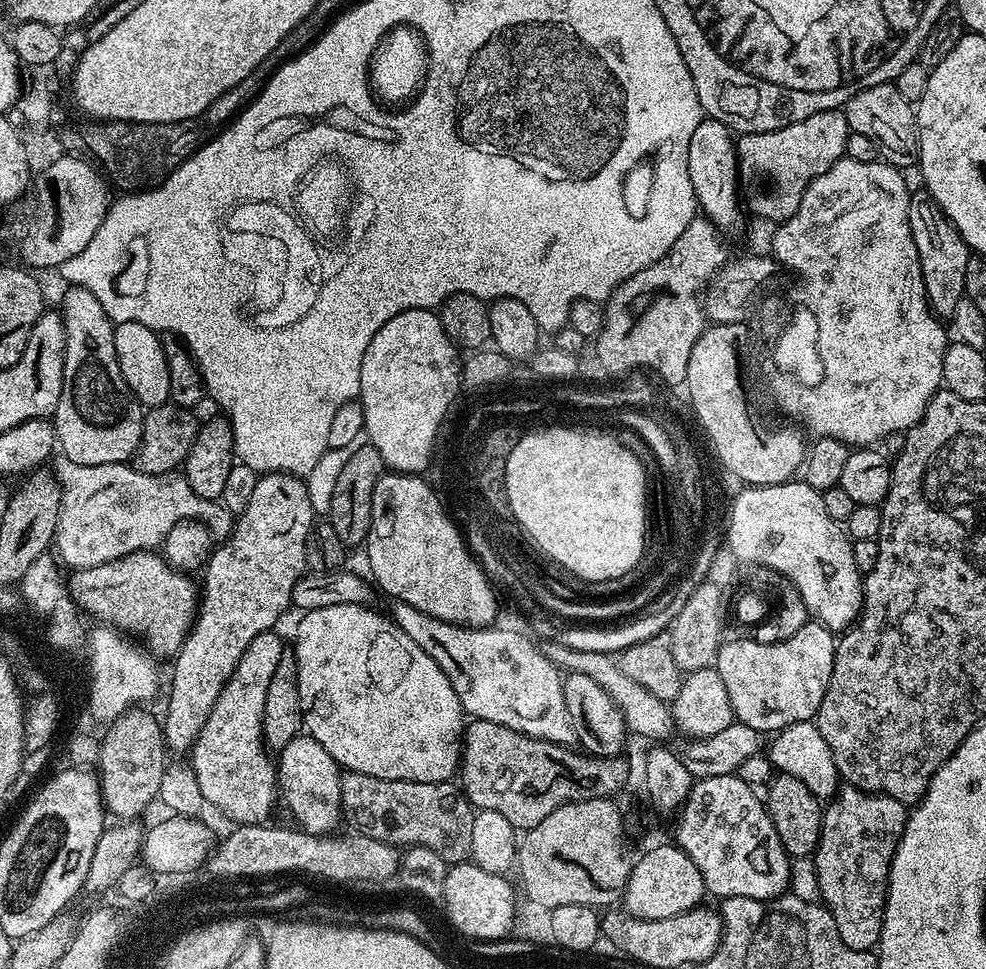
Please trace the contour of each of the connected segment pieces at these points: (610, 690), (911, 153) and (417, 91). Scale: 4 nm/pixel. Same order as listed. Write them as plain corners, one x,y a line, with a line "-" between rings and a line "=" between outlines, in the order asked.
555,642
549,643
547,647
549,648
546,648
546,654
550,658
550,662
557,668
565,673
590,674
590,678
594,678
594,682
598,682
598,686
602,686
602,690
606,690
606,694
610,694
610,698
614,698
614,706
618,706
618,710
622,710
625,729
631,735
633,732
636,736
645,736
646,739
652,740
648,742
667,741
664,739
667,738
668,731
673,731
674,728
669,705
665,701
654,698
654,694
650,694
650,690
646,690
646,686
638,686
638,682
634,682
634,678
622,674
619,663
609,653
574,650
570,646
562,646
=
895,83
870,86
842,106
849,132
866,134
880,147
881,157
901,170
915,169
920,163
920,127
916,124
916,108
902,94
=
392,20
388,28
380,28
380,36
368,48
368,57
364,59
364,92
368,92
368,100
372,100
372,108
384,116
408,116
420,100
424,100
424,92
428,92
428,80
408,80
408,68
420,68
416,76
428,76
432,72
432,48
428,48
428,36
424,36
424,28
420,24
408,24
408,48
404,48
404,28
400,28
400,20

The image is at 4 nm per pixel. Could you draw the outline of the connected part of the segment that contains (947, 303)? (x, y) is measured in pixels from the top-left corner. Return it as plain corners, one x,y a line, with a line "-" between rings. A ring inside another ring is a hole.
913,191
908,197
910,234
917,247
918,262
921,263
922,282
934,316
944,322
951,321
960,300
965,299
964,275
970,249
962,234
946,218
946,214
934,203
927,191

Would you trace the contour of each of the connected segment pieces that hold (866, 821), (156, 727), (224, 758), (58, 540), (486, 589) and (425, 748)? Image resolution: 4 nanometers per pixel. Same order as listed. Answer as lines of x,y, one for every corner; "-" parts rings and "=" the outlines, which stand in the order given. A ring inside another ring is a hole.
844,786
834,798
823,805
822,826
814,853
820,899
828,913
836,920
838,934
850,950
872,952
879,945
884,925
884,903
888,897
888,875
898,842
908,821
909,809
902,802
878,792
864,792
860,788
=
137,706
129,708
127,712
116,717
107,725
108,733
103,733
100,741
100,762
98,775
100,777
100,792
104,796
104,806
109,813
116,815
120,822
135,821
142,812
148,808
151,800
155,801
160,794
162,774
166,767
166,745
164,742
164,729
161,721
152,712
147,712
147,707
=
273,630
258,634
246,646
190,749
190,763
205,805
209,809
217,808
222,815
236,820
232,822
237,825
265,823
276,808
276,800
278,804
276,766
273,757
268,757
270,752
264,742
266,690
286,651
278,633
=
59,455
55,466
52,466
53,473
56,480
60,483
60,510
58,524
56,526
55,534
53,536
54,550
56,548
57,557
67,566
70,565
71,569
79,570
81,568
93,568
94,566
104,565
106,562
116,561
120,557
129,556
130,553
151,551
157,549
164,541
166,534
174,528
174,526
184,520
197,520
200,524
206,525
210,530
213,539
225,540
229,534
232,533
235,524
235,513
229,511
221,501
204,499
200,495
195,494
190,489
189,480
185,478
183,471
177,470
174,472
167,472
166,474
146,474
140,472
132,467
129,463
104,463
102,466
82,466
80,463
70,462
64,455
=
391,470
378,478
367,548
371,579
393,601
401,600
434,618
469,628
497,623
497,589
427,479
=
343,604
342,606
322,606
310,608
303,613
300,625
296,628
296,669
298,670
298,694
304,711
304,728
307,735
312,736
322,746
326,746
326,754
334,758
341,769
358,774
370,774
370,778
390,778
406,782
434,782
447,784
457,775
462,751
462,737
466,727
466,713
458,702
458,694
454,694
454,686
450,686
450,678
442,674
438,662
403,632
387,615
375,612
375,607
362,604

